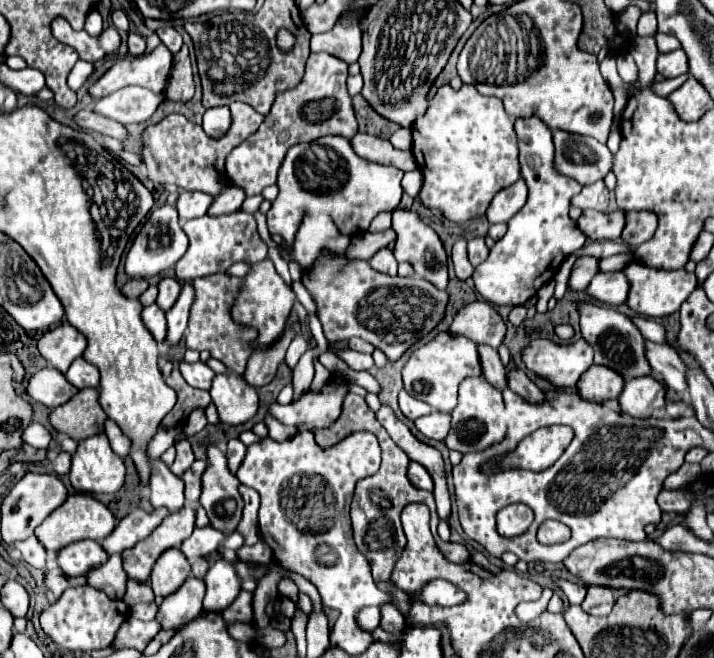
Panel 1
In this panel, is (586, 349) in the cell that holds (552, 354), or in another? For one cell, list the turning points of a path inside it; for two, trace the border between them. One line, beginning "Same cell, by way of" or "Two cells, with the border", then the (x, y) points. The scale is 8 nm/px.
Same cell, by way of (586, 348)

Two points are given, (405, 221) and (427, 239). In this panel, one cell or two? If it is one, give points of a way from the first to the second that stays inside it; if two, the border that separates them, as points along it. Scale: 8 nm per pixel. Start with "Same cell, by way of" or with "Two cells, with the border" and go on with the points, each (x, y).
Same cell, by way of (418, 227)

